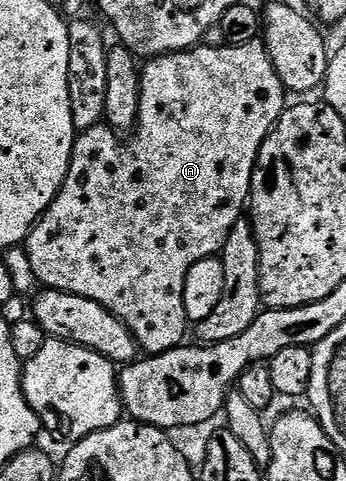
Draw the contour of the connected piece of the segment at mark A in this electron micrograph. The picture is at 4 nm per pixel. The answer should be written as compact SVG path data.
M257 40L250 44L230 46L208 46L201 44L191 50L183 50L177 54L163 54L160 58L149 58L143 63L140 72L140 111L134 133L125 140L107 124L99 124L89 130L77 133L76 143L70 156L70 168L66 172L66 180L62 188L54 196L50 208L32 225L26 241L24 251L30 256L30 268L34 268L37 283L43 284L50 290L74 292L78 296L86 296L102 308L106 308L134 336L137 347L145 355L151 356L172 350L185 341L184 333L189 333L190 323L186 316L184 303L184 289L186 288L186 272L198 264L198 260L219 255L226 244L226 236L230 236L230 228L241 221L243 212L250 202L252 192L252 173L260 155L260 149L268 133L276 126L276 121L286 109L286 91L280 82L278 72L274 72L274 64L268 55L268 49L263 41Z

